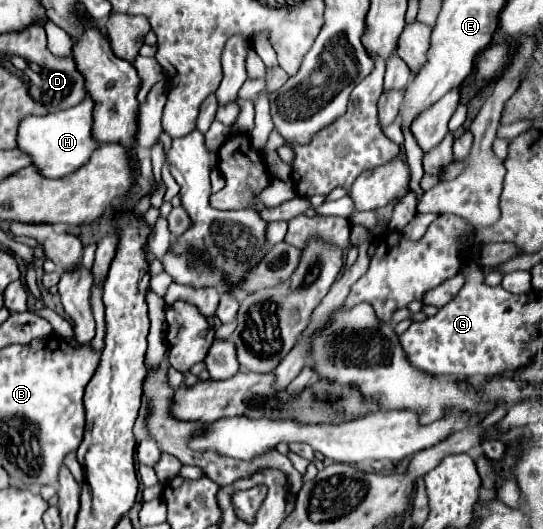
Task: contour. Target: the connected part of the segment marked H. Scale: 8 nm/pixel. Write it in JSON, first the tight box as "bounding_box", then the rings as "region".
{"bounding_box":[16,98,98,178],"region":[[[86,98],[78,106],[72,106],[68,110],[52,112],[46,116],[26,116],[18,128],[16,148],[30,156],[32,166],[38,170],[44,178],[62,178],[78,170],[88,162],[88,156],[98,146],[98,142],[92,138],[92,110],[94,102]]]}

